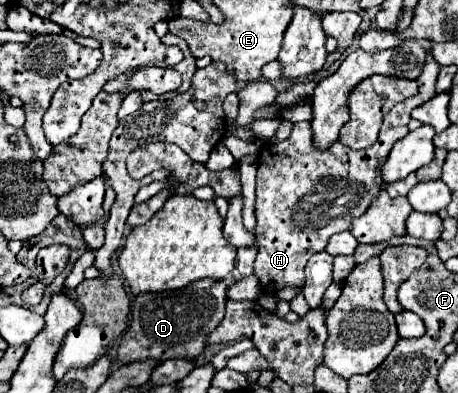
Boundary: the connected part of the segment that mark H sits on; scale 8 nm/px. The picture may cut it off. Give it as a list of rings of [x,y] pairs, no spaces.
[[[428,54],[428,64],[420,74],[420,92],[400,102],[384,116],[380,136],[372,148],[356,152],[336,140],[328,150],[314,146],[310,122],[296,122],[292,134],[284,142],[268,142],[260,148],[256,178],[256,238],[258,256],[254,274],[264,292],[278,292],[284,286],[304,284],[304,266],[310,256],[322,252],[332,234],[350,228],[352,220],[362,216],[382,190],[380,168],[386,162],[396,140],[408,134],[410,112],[428,102],[436,90],[440,66]]]

